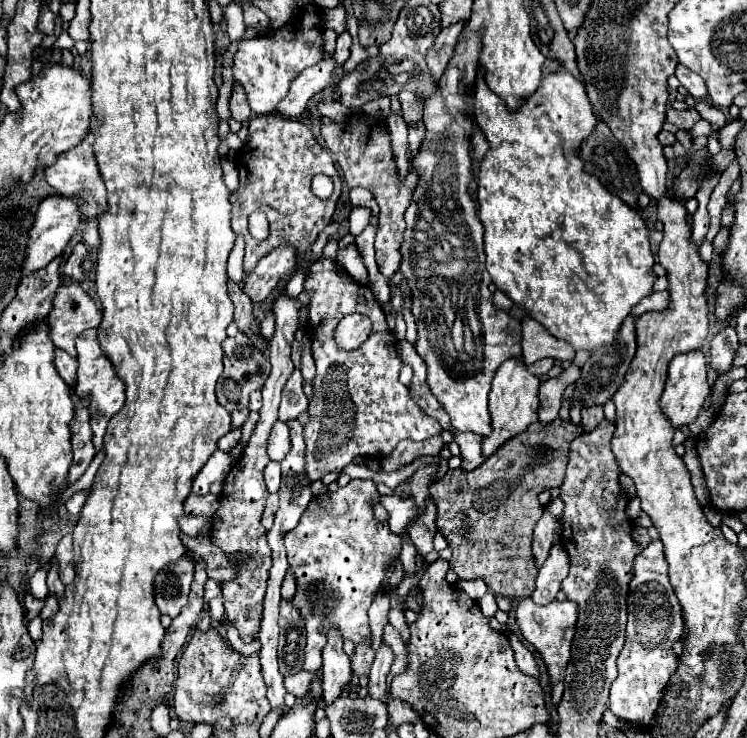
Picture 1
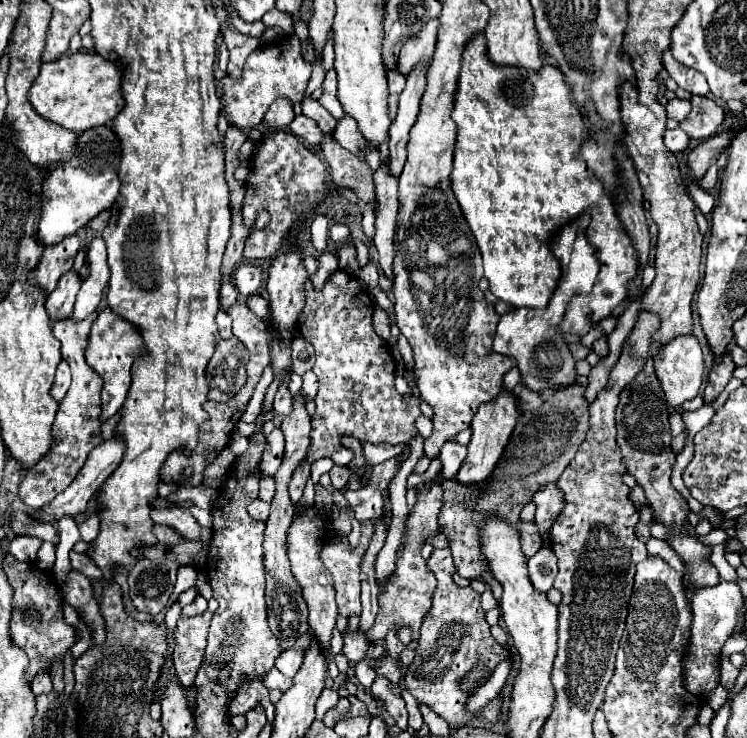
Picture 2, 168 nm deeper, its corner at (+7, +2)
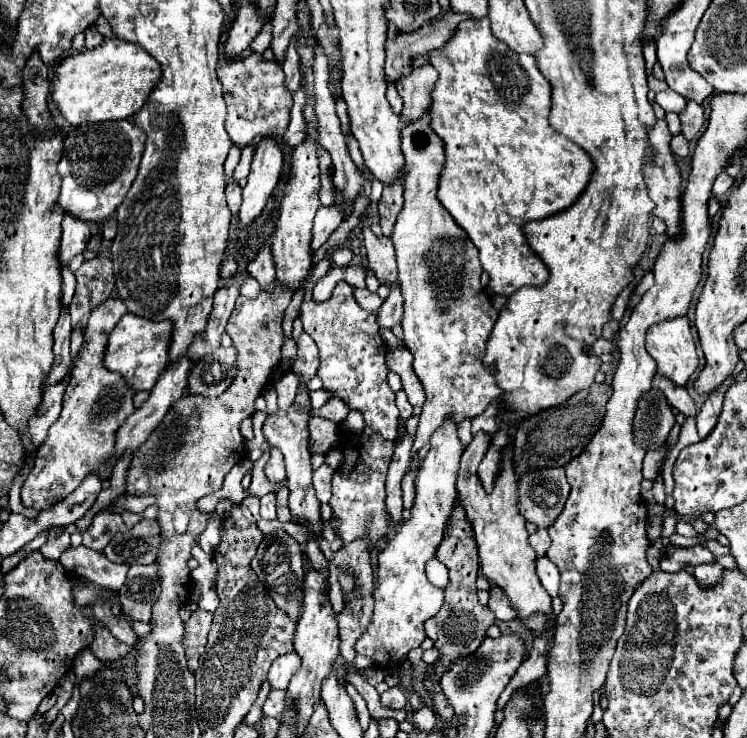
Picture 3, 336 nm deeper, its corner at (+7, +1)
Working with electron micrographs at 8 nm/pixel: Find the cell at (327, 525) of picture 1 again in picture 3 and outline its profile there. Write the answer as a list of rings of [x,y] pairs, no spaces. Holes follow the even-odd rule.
[[[290,652],[290,654],[284,654],[280,656],[278,660],[274,660],[270,672],[268,672],[268,682],[272,688],[280,688],[280,690],[286,690],[288,688],[288,682],[290,678],[294,676],[294,672],[298,670],[298,654],[296,652]]]

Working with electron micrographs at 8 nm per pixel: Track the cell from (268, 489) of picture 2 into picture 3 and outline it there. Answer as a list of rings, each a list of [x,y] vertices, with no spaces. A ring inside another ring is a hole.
[[[274,492],[260,498],[260,516],[264,520],[274,520],[276,518],[276,494]]]

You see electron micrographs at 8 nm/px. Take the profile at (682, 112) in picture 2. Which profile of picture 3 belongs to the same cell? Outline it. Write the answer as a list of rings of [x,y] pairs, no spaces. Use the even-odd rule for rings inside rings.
[[[664,90],[664,92],[656,94],[656,104],[660,104],[666,112],[680,114],[686,106],[686,100],[682,96],[678,96],[674,90]]]

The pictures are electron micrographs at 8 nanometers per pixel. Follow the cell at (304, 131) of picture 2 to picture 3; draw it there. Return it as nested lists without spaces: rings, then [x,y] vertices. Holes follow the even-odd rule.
[[[250,54],[248,58],[222,64],[218,78],[224,86],[224,100],[228,106],[226,130],[238,148],[250,144],[256,136],[282,136],[290,122],[292,96],[284,86],[284,72],[276,60],[264,60],[262,54]]]

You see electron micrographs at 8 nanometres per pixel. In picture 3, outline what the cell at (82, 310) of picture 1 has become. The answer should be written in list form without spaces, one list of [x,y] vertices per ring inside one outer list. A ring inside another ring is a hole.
[[[108,298],[102,306],[94,308],[84,332],[84,346],[80,358],[76,360],[72,380],[64,392],[60,418],[50,428],[46,444],[42,444],[36,454],[34,468],[24,480],[22,504],[26,508],[34,508],[38,512],[52,508],[56,502],[64,500],[74,488],[78,488],[82,480],[90,474],[98,474],[102,482],[110,478],[112,468],[104,464],[110,460],[110,456],[114,456],[116,432],[124,424],[124,420],[136,410],[136,392],[118,372],[110,372],[104,368],[108,336],[126,312],[126,304],[120,298]]]

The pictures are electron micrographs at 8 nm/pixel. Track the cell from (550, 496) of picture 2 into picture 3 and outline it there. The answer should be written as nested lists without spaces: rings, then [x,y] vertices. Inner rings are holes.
[[[536,468],[518,478],[518,510],[538,528],[554,524],[570,494],[566,468]]]

